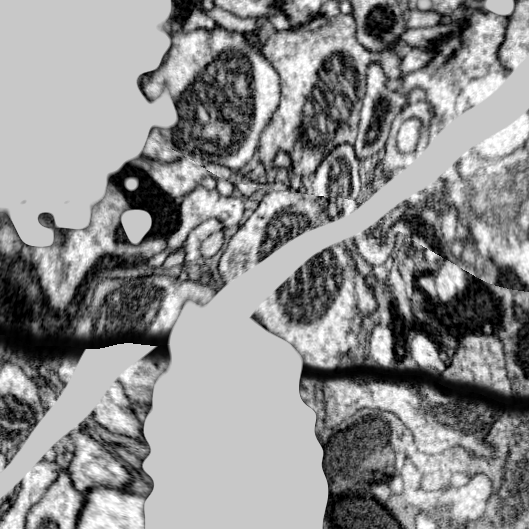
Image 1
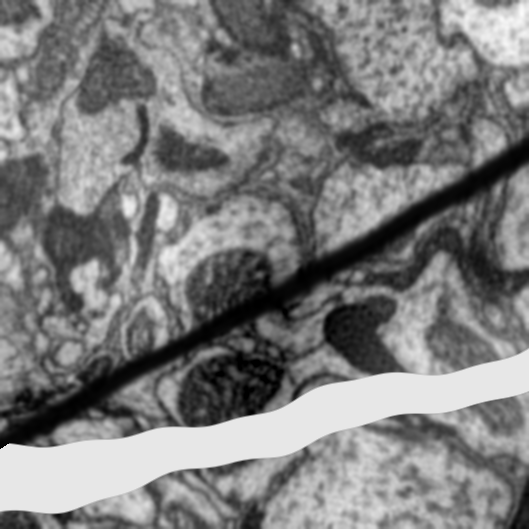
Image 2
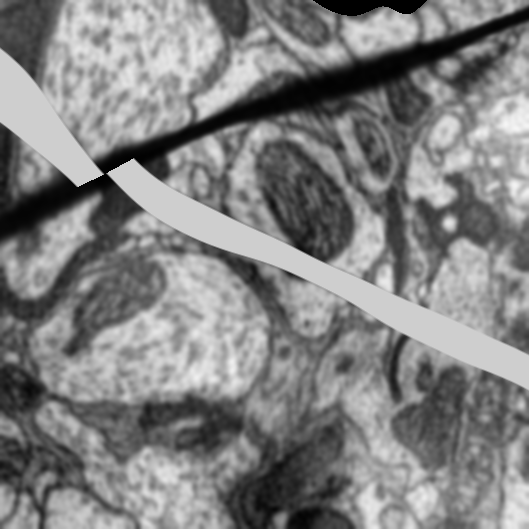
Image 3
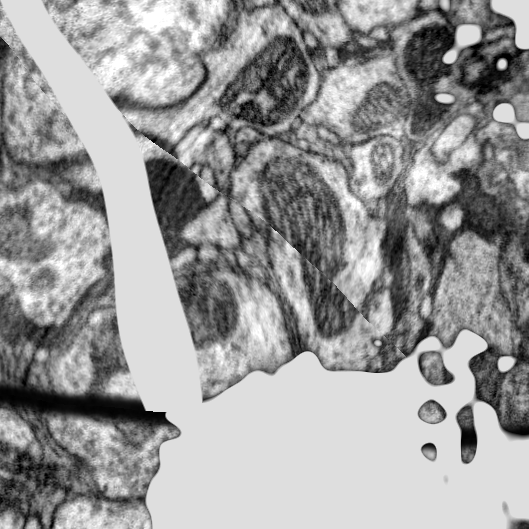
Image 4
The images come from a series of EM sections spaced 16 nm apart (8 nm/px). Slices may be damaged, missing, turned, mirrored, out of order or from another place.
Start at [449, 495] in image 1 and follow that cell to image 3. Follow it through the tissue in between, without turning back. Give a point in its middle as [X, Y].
[424, 499]

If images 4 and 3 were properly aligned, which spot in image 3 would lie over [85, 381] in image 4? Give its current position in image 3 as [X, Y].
[65, 340]

